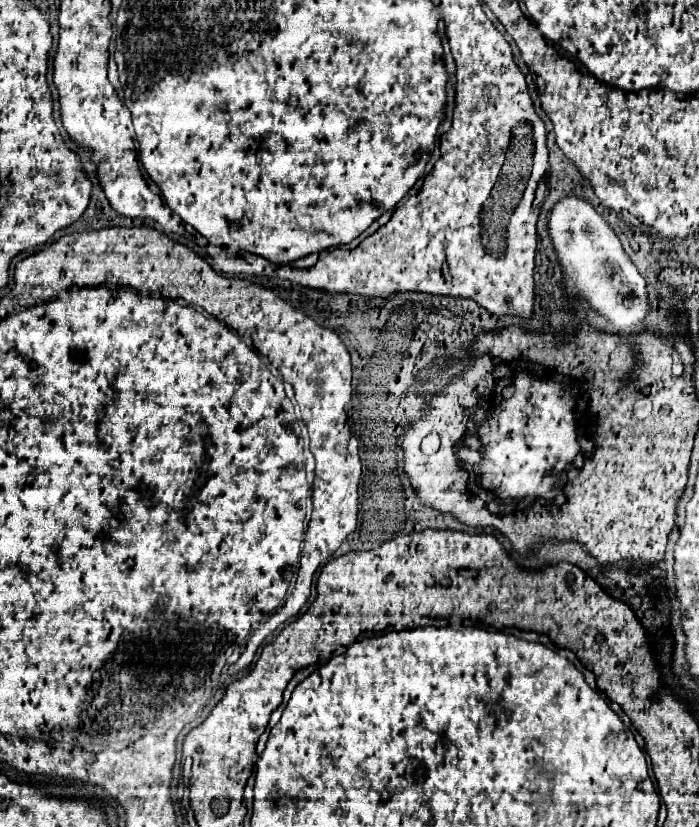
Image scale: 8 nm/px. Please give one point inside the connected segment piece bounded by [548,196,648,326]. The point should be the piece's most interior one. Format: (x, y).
(595, 267)

